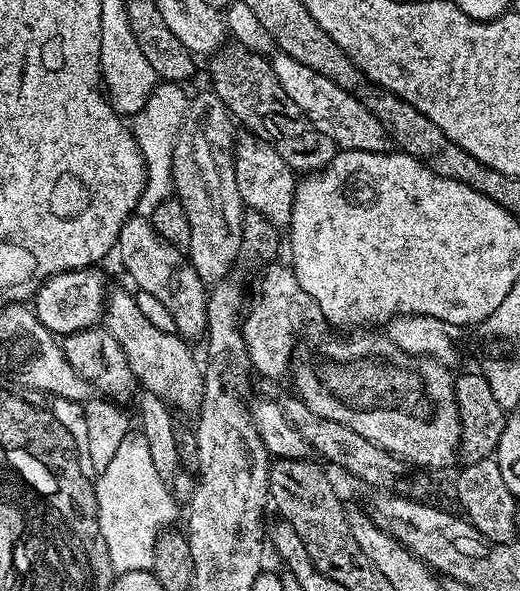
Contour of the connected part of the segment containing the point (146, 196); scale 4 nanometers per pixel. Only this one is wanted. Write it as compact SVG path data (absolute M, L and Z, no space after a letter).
M158 83L151 91L151 95L147 99L147 103L143 103L141 110L131 118L131 128L133 138L139 143L139 151L145 160L145 190L139 199L136 212L143 217L150 217L155 211L155 207L159 207L159 203L164 197L170 196L174 192L173 188L173 144L179 135L179 127L183 127L183 119L185 112L189 106L189 97L184 93L182 86L177 83Z

